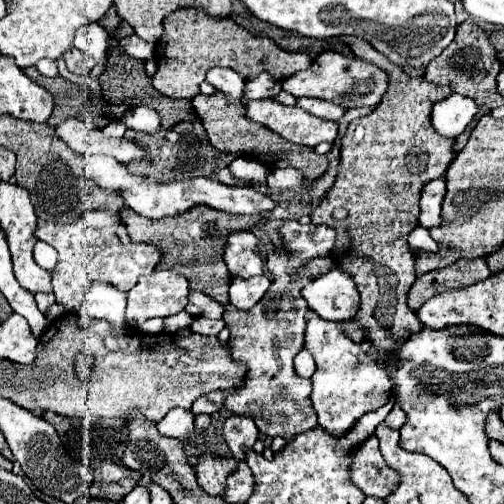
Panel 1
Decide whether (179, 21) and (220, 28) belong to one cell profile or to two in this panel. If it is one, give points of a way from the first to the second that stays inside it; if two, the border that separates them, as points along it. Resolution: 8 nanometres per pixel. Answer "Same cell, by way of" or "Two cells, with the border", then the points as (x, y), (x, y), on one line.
Same cell, by way of (179, 22)

